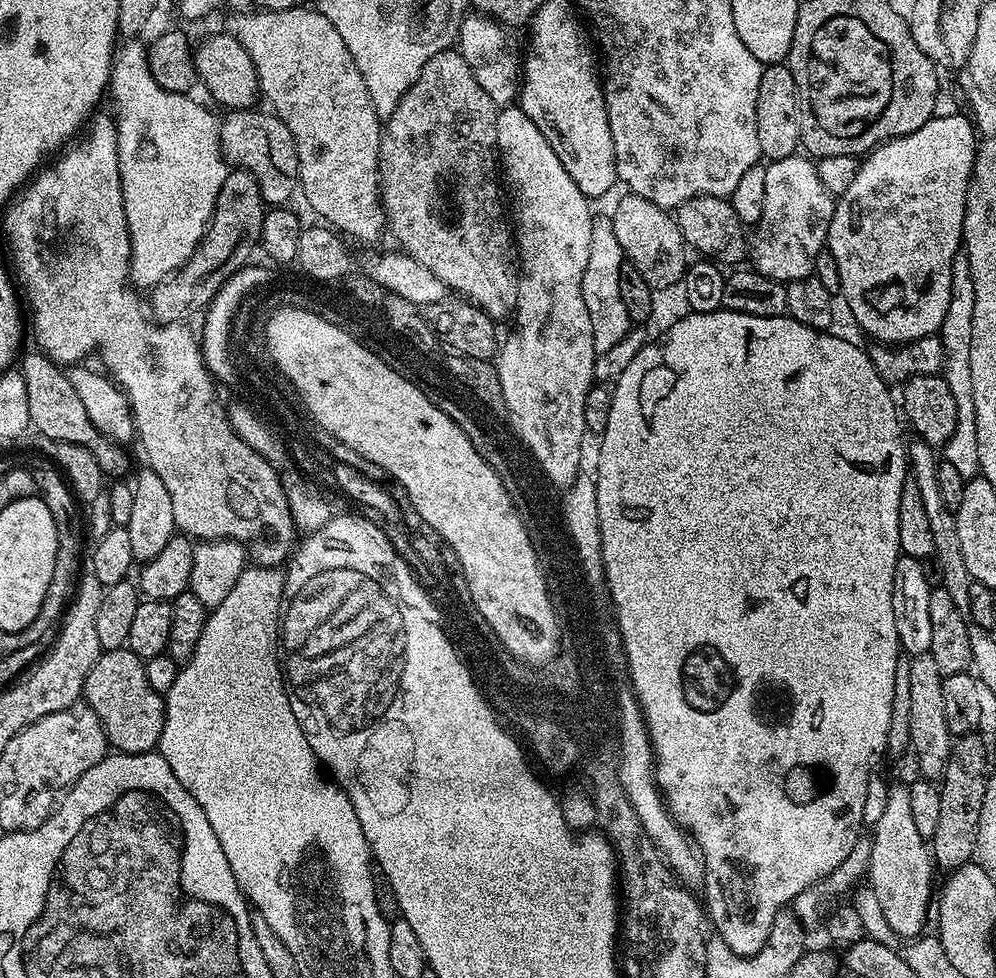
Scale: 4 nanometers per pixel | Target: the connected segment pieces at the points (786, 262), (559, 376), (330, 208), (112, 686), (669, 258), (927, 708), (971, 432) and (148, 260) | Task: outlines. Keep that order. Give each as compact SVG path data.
M797 154L771 161L766 167L766 206L762 210L762 218L754 225L753 232L756 233L750 236L751 267L770 278L785 282L813 275L818 254L825 251L830 218L835 209L836 200L826 186L822 186L815 163L807 155Z
M504 106L497 111L496 150L499 159L502 161L502 180L506 185L507 195L510 197L510 212L514 217L514 240L518 245L518 260L522 265L519 269L520 285L518 286L518 302L514 313L516 329L509 333L507 340L512 344L526 346L526 360L542 362L542 390L558 390L558 418L560 418L560 424L562 424L560 436L556 434L556 440L548 442L548 452L544 448L544 450L538 450L538 454L540 454L540 461L543 462L546 469L545 474L549 485L556 487L557 484L560 490L564 490L575 483L579 474L579 451L582 450L582 442L586 437L584 427L586 394L591 390L594 383L592 375L594 374L594 362L597 354L594 346L594 329L590 326L590 314L586 311L586 302L582 302L582 286L580 285L582 274L586 274L586 261L590 258L590 234L592 233L594 213L592 213L591 206L588 205L591 204L589 197L584 196L582 190L578 190L578 186L574 186L574 178L570 178L570 174L566 174L566 166L562 166L562 162L558 162L558 154L554 154L554 146L550 146L550 142L546 142L546 134L542 134L542 130L538 130L538 126L534 126L534 122L530 118L526 118L526 114L518 106Z
M305 6L302 8L291 8L290 10L278 10L277 12L265 12L263 10L251 10L252 12L240 12L232 20L231 35L235 36L238 42L250 54L250 62L256 67L256 77L260 80L258 89L259 95L264 96L272 103L271 111L279 118L287 132L294 134L294 146L298 146L298 162L300 163L300 187L299 191L304 192L304 200L321 216L325 225L331 226L345 237L353 236L356 240L376 240L383 232L386 232L386 221L384 218L384 205L380 203L380 137L382 135L382 121L376 113L376 108L370 98L370 90L360 73L360 66L357 57L348 49L349 41L341 29L330 22L315 7Z
M127 646L101 651L84 683L83 699L98 714L108 743L116 752L142 754L159 745L164 729L165 697L146 682L144 661Z
M624 194L616 204L616 213L610 216L614 226L614 235L624 251L627 263L632 264L635 270L653 290L672 288L684 279L686 259L686 245L680 227L676 224L675 215L669 209L660 208L641 196Z
M931 654L913 655L910 662L910 744L916 752L916 764L920 767L919 775L933 782L939 781L946 770L946 762L952 753L954 735L947 728L946 705L943 697L945 677L938 670Z
M962 250L952 263L952 285L950 286L950 306L946 309L946 318L938 333L944 347L944 365L942 375L950 394L954 394L954 407L958 410L954 432L944 444L942 459L950 462L965 482L980 475L978 462L978 430L974 418L974 385L970 379L970 333L974 331L974 278L970 278L968 256Z
M136 38L119 45L112 61L110 100L117 104L116 153L120 163L120 178L124 182L124 209L132 243L130 272L140 272L140 278L155 286L179 272L200 247L208 221L216 210L218 190L226 182L230 165L220 150L221 117L215 116L204 104L188 94L172 93L154 80L148 65L148 49Z

